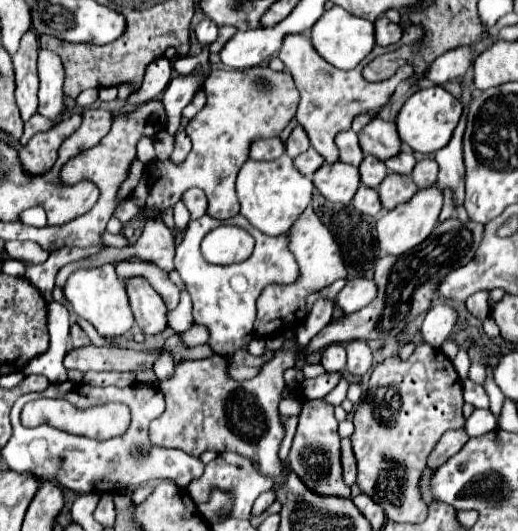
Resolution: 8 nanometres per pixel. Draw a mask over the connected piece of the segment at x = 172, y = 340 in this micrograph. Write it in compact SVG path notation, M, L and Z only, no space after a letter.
M178 333L166 339L164 349L174 357L174 363L176 363L176 365L178 365L182 359L204 359L204 357L208 357L208 355L214 353L214 351L210 351L210 347L206 347L206 345L188 347Z

